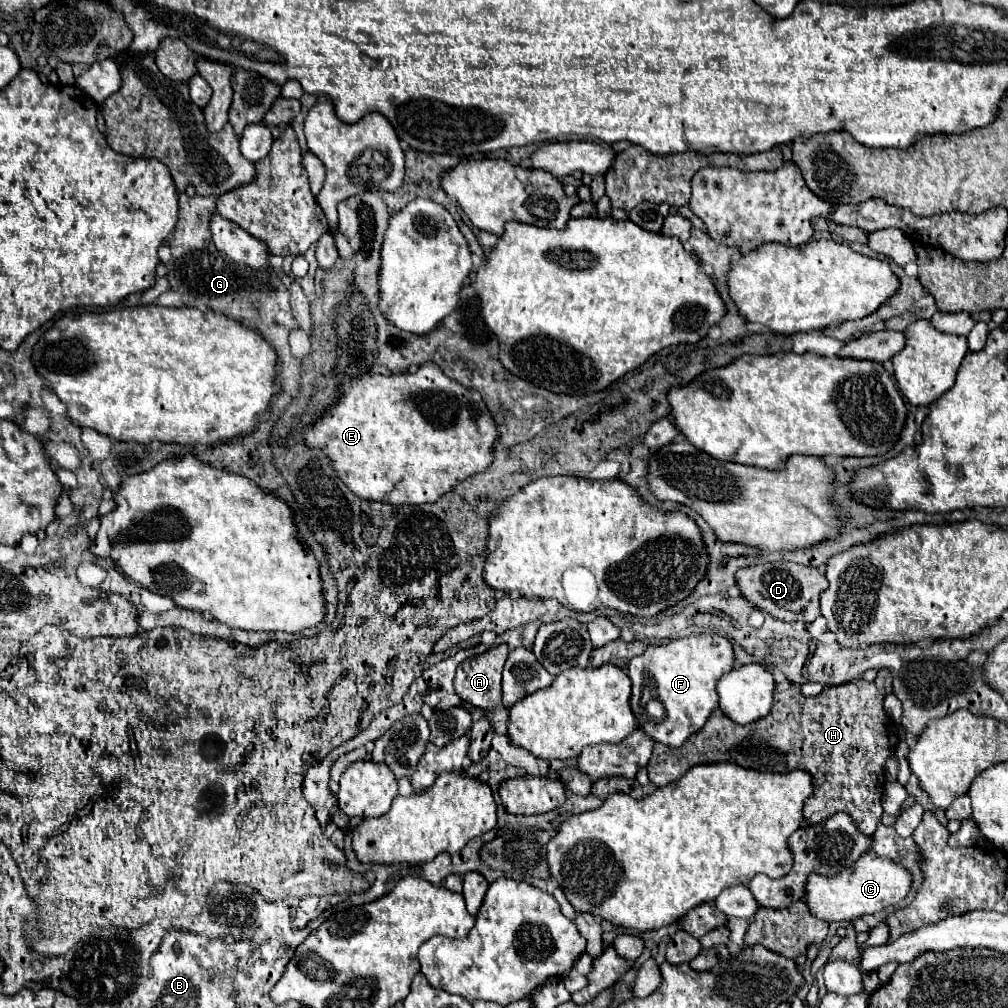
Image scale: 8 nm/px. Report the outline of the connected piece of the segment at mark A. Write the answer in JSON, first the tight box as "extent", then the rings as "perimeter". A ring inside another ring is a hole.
{"extent":[454,644,508,710],"perimeter":[[[500,644],[496,648],[490,648],[484,654],[472,656],[464,660],[454,678],[456,694],[478,708],[484,710],[496,710],[500,708],[502,700],[502,668],[508,658],[508,646]]]}

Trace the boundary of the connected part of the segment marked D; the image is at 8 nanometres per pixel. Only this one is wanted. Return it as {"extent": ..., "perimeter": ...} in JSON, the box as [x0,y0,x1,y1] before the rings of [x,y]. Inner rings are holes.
{"extent":[736,562,828,624],"perimeter":[[[770,562],[742,568],[736,572],[736,584],[740,588],[740,594],[758,610],[778,620],[800,620],[804,624],[810,624],[820,616],[820,594],[828,588],[828,582],[822,572],[796,562]]]}

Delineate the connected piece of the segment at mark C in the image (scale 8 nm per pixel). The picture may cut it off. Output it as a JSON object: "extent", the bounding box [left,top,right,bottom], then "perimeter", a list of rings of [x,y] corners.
{"extent":[806,852,912,922],"perimeter":[[[868,852],[862,854],[852,868],[842,870],[836,878],[824,878],[820,874],[812,874],[806,886],[806,904],[810,906],[812,914],[828,922],[838,922],[838,920],[852,922],[862,918],[864,914],[876,914],[888,906],[900,904],[910,894],[910,884],[912,884],[912,874],[902,864],[890,860],[888,856],[878,856],[874,852]]]}

